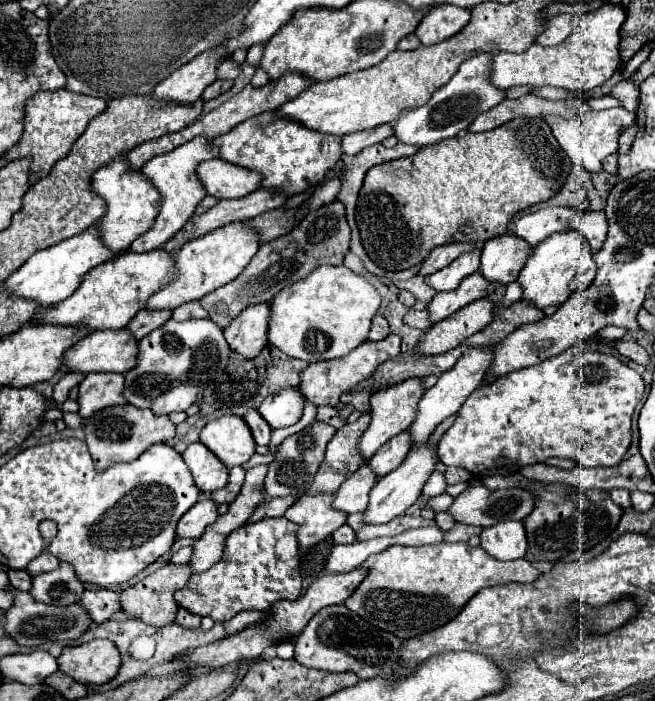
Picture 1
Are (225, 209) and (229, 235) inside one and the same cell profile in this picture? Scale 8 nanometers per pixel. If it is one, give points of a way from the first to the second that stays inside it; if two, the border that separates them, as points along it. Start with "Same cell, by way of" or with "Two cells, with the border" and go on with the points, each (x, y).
Two cells, with the border (173, 255), (176, 252), (180, 252), (189, 241), (205, 236), (205, 233), (213, 232), (213, 229), (228, 225), (231, 221), (247, 222)

